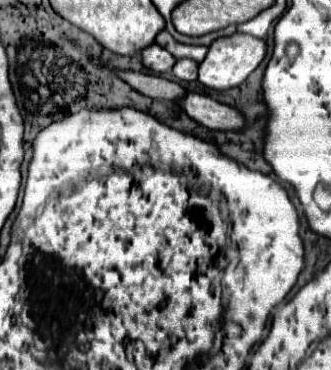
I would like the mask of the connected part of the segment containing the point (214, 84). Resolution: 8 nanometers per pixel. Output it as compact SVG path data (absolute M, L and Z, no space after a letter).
M235 33L231 37L221 37L211 43L205 61L199 63L199 83L209 89L215 89L215 91L225 91L225 89L237 87L259 67L259 63L265 59L265 55L267 55L267 43L263 39L257 39L253 35L243 35L243 33Z

